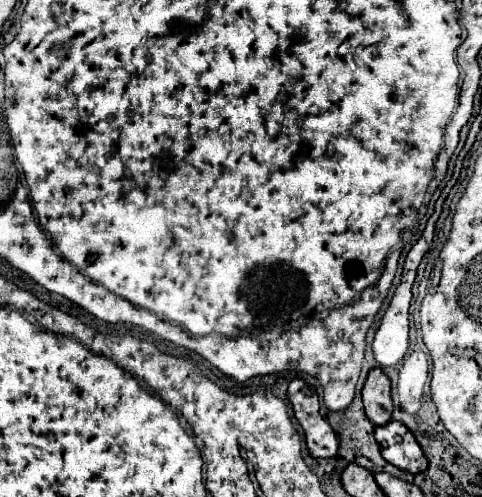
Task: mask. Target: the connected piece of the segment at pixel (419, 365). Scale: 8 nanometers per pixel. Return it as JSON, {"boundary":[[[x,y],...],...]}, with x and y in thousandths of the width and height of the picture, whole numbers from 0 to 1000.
{"boundary":[[[855,708],[838,720],[826,765],[830,813],[846,833],[863,833],[876,809],[876,785],[888,765],[888,720],[876,708]]]}

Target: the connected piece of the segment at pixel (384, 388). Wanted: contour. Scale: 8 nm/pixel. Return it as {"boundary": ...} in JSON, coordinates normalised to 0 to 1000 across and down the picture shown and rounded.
{"boundary":[[[776,740],[763,753],[763,765],[751,781],[751,809],[759,837],[776,857],[797,857],[813,841],[813,797],[809,797],[809,765],[788,744]]]}

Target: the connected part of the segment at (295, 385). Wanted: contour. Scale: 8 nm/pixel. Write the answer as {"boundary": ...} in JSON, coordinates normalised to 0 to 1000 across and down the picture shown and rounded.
{"boundary":[[[606,765],[598,777],[598,805],[606,809],[610,837],[618,841],[643,918],[689,922],[701,905],[701,881],[685,853],[664,837],[660,793],[631,765]]]}

